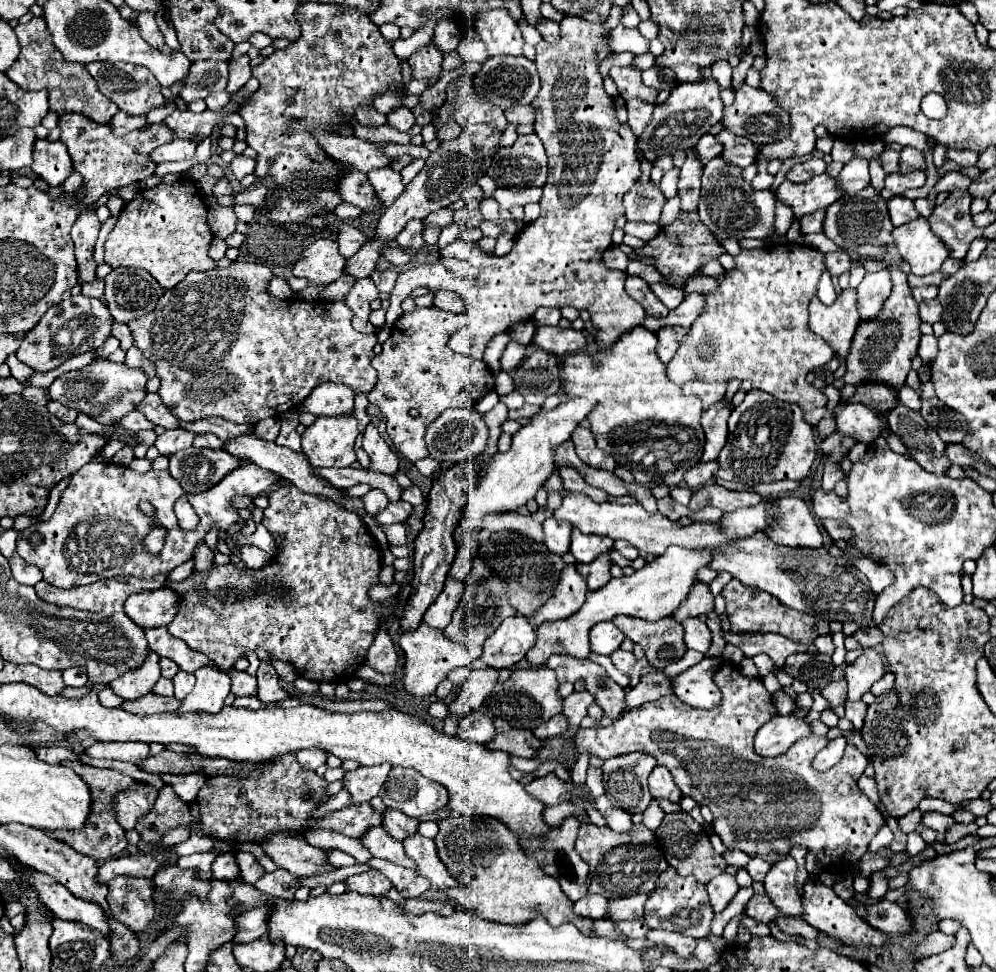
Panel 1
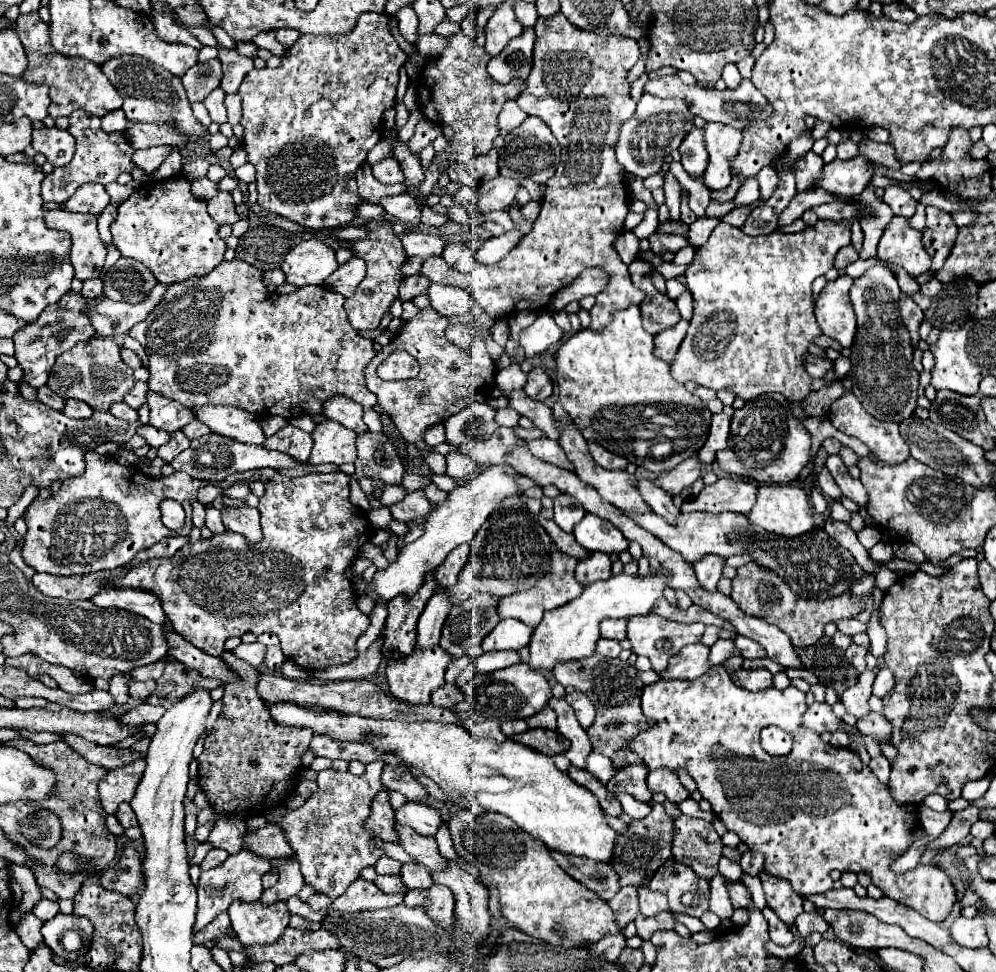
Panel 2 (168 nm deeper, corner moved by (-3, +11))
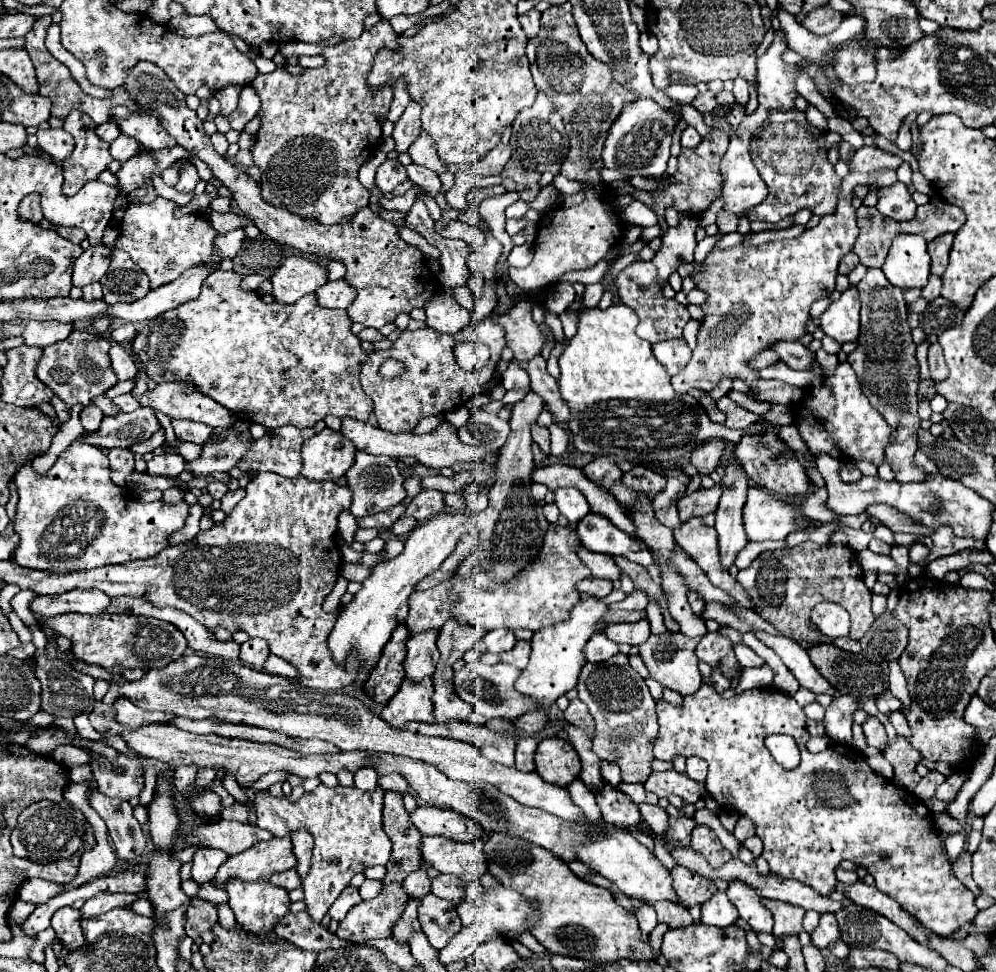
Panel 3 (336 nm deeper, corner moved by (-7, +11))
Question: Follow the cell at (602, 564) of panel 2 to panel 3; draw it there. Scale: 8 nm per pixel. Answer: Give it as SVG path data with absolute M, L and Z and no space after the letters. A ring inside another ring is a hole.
M586 577L576 585L576 589L580 593L588 593L588 595L594 595L594 597L606 597L612 591L612 581L600 579L600 577Z

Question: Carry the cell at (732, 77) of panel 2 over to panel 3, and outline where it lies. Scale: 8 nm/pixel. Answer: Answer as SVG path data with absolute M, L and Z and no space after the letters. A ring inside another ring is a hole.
M736 77L732 93L734 93L734 97L738 97L738 101L742 101L742 105L748 103L748 83L746 83L746 79Z

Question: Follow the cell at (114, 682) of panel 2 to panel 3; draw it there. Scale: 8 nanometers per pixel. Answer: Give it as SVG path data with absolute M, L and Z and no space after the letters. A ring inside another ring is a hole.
M116 697L114 709L116 709L116 721L126 723L130 727L138 727L138 725L144 725L144 723L150 723L150 721L168 721L172 717L172 715L166 715L166 713L142 711L126 697Z

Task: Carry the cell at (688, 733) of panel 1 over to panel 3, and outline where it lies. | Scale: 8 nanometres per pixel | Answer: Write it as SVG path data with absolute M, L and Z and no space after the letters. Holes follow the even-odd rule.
M700 663L700 673L708 679L708 683L702 683L702 687L706 687L700 687L694 695L682 697L682 707L674 707L666 699L658 701L656 709L660 735L654 741L654 757L666 763L672 763L676 755L696 755L704 759L708 763L706 791L722 809L732 809L740 817L754 821L756 835L764 843L762 857L768 861L774 875L796 879L818 889L818 893L828 895L838 883L834 875L836 867L840 861L848 859L860 867L866 867L882 893L890 895L902 905L902 909L918 917L922 925L934 929L934 933L942 933L942 937L950 937L950 933L976 917L978 909L974 905L974 893L964 887L960 879L956 879L938 831L932 829L930 811L922 799L916 799L916 795L876 775L860 753L838 749L838 745L836 751L810 753L806 749L810 739L806 715L794 697L788 697L776 689L748 689L740 695L724 699L714 687L712 667ZM770 733L788 733L796 739L802 753L798 769L786 771L774 765L774 757L764 747L764 739Z

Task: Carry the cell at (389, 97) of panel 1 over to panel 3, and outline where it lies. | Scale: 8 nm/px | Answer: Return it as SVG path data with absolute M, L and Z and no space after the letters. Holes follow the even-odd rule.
M420 129L418 139L410 145L408 153L410 153L410 157L412 157L414 163L424 165L424 167L432 169L432 171L438 173L438 175L442 175L442 173L446 171L446 163L440 161L438 151L436 151L436 143L434 143L434 139L430 137L430 133L426 133L426 129Z

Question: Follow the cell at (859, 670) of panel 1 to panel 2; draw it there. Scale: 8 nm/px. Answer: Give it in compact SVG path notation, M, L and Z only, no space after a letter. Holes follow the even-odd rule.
M862 673L858 685L842 693L842 703L846 705L848 713L852 713L856 719L862 719L866 717L866 713L870 713L868 699L872 695L872 683L874 683L874 673Z

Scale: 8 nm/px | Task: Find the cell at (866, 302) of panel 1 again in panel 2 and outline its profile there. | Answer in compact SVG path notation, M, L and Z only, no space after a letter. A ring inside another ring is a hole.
M870 267L864 275L854 279L850 299L858 317L858 331L850 347L852 369L848 373L852 391L864 409L880 421L896 423L912 417L918 405L918 371L912 367L914 347L898 313L898 297L900 287L894 273L886 267Z

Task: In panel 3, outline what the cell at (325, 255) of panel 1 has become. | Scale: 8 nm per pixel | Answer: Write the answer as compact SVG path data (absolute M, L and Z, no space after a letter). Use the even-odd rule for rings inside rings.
M294 255L272 275L272 295L280 303L296 303L302 295L314 293L328 281L328 271L316 261Z

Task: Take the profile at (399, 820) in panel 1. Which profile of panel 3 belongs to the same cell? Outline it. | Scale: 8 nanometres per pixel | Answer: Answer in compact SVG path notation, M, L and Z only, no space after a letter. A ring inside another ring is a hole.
M420 805L414 813L410 813L410 821L422 835L442 835L446 839L464 843L474 841L480 829L474 821L456 811L432 805Z

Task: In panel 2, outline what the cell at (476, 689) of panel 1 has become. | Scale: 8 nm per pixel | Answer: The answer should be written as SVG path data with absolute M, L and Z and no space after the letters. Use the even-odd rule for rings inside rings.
M502 651L502 653L484 653L472 660L472 663L476 663L476 669L478 673L492 673L496 669L504 669L508 665L514 665L520 661L520 655L518 651Z

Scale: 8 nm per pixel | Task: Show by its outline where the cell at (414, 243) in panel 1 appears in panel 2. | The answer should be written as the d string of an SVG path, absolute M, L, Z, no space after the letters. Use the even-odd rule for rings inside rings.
M410 193L384 197L380 201L380 205L384 207L384 211L388 215L392 215L394 219L398 219L400 223L404 223L410 229L416 229L420 225L420 209L418 209L414 197L410 197Z

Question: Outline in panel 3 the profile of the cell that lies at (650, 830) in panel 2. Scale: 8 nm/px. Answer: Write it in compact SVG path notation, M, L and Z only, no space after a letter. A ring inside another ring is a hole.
M668 805L668 831L664 833L664 839L672 847L688 847L690 845L690 833L694 829L694 819L684 817L676 807Z

